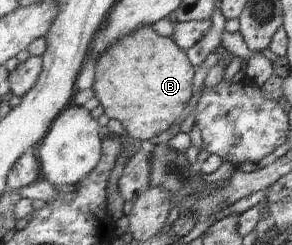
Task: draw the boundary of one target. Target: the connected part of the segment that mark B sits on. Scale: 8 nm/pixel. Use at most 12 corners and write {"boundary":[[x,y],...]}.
{"boundary":[[142,25],[95,54],[94,96],[128,138],[168,130],[196,67]]}

